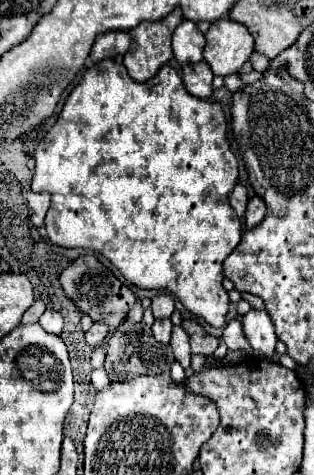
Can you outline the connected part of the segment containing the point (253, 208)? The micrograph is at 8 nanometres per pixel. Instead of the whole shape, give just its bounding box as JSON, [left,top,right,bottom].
[246,196,266,228]

